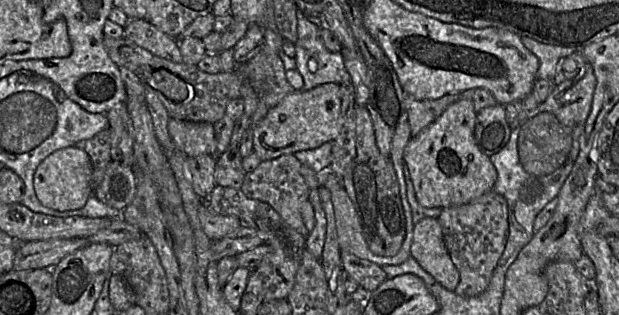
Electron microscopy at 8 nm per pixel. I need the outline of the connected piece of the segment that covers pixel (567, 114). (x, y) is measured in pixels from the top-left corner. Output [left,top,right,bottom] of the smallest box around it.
[490,36,597,283]

